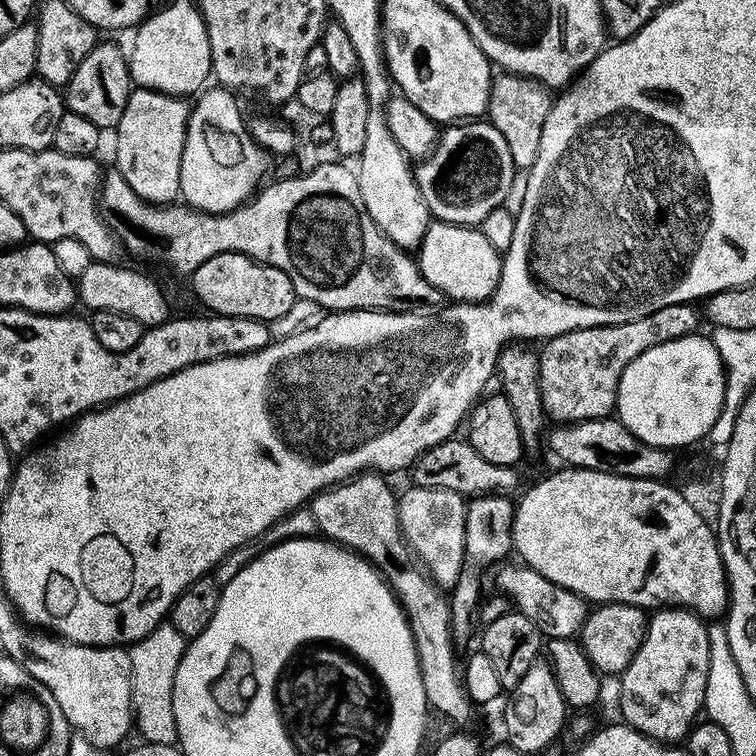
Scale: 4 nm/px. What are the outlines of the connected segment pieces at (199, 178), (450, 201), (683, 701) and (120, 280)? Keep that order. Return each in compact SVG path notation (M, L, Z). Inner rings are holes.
M212 86L190 108L188 133L182 150L180 194L191 207L200 208L204 212L234 210L239 204L245 203L265 179L265 153L252 139L246 116L240 113L232 96L235 95L229 89Z
M476 118L471 122L452 122L448 128L439 133L432 145L432 152L415 165L416 185L422 190L422 198L426 202L429 213L437 221L448 224L463 224L464 227L477 227L491 212L501 207L506 194L509 193L514 165L510 156L510 148L502 134L494 130L494 126L483 119Z
M664 606L649 615L644 641L618 676L623 723L669 746L687 737L704 707L710 670L708 627L695 612L679 606Z
M88 262L80 272L80 280L78 276L75 281L79 303L85 304L89 313L130 314L130 318L138 318L138 322L142 322L145 329L169 320L167 294L138 269L119 268L118 265L116 262Z

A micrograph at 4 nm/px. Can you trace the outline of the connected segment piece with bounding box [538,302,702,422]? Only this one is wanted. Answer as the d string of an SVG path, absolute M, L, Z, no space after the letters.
M689 302L687 304L671 304L670 306L662 306L662 310L654 310L654 314L646 314L642 318L637 320L631 320L625 324L603 324L597 328L575 328L573 332L564 332L560 336L551 337L543 345L544 349L539 349L539 363L540 363L540 390L541 390L541 402L544 404L545 413L549 417L553 416L553 421L556 422L575 422L578 420L597 420L603 416L612 416L616 406L616 391L618 390L618 382L622 378L622 374L626 370L626 366L630 362L634 362L634 358L638 358L638 354L642 354L646 350L650 350L656 344L661 344L667 340L677 340L683 336L693 335L697 331L696 328L702 323L701 309L695 303Z

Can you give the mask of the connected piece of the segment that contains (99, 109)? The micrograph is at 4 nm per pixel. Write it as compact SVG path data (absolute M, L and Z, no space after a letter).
M97 42L84 58L78 62L78 70L68 80L62 95L67 111L82 114L82 118L94 122L101 130L115 129L122 118L122 110L126 110L126 102L130 98L134 83L128 69L125 49L116 44Z

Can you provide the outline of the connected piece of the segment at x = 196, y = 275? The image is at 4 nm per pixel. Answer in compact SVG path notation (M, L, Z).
M227 252L210 258L210 262L202 262L198 270L190 274L192 290L205 304L209 313L217 316L241 316L265 322L280 320L288 312L288 303L297 299L290 278L282 274L282 270L271 267L260 268L249 263L246 254Z

